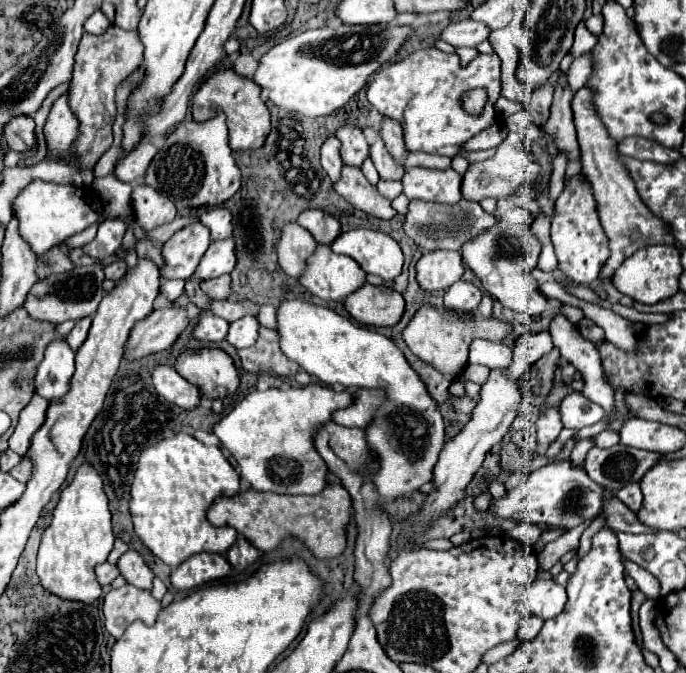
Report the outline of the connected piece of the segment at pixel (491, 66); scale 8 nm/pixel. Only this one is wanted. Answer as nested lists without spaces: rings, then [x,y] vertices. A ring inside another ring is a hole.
[[[434,47],[418,49],[404,59],[386,63],[374,73],[366,87],[366,97],[384,117],[396,119],[402,125],[408,151],[454,157],[468,139],[496,123],[494,103],[500,97],[500,59],[498,55],[478,55],[474,61],[462,65],[456,53],[448,55]],[[478,87],[486,91],[488,101],[480,117],[472,117],[462,109],[462,95]]]

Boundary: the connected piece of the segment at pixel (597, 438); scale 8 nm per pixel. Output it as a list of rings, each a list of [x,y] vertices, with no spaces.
[[[602,431],[598,435],[594,435],[594,445],[600,447],[600,449],[606,449],[606,447],[612,447],[618,443],[618,433],[612,433],[612,431]]]

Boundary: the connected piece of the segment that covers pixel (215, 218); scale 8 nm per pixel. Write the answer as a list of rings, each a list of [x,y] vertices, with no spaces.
[[[214,207],[198,215],[198,221],[210,229],[212,241],[232,235],[232,213],[226,207]]]

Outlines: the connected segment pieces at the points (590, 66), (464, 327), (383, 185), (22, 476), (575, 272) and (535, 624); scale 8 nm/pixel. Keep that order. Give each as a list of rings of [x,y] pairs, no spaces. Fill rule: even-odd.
[[[584,53],[580,57],[574,59],[574,63],[568,69],[568,83],[574,91],[578,91],[582,85],[588,83],[590,75],[594,73],[594,63],[592,63],[592,55]]]
[[[424,305],[414,319],[408,323],[404,329],[402,337],[410,351],[420,357],[422,361],[434,365],[440,373],[450,375],[452,379],[462,373],[468,361],[468,345],[474,339],[490,339],[490,341],[502,341],[510,333],[510,325],[496,321],[496,319],[484,319],[476,313],[476,317],[460,317],[456,313],[444,311],[444,309],[434,309],[432,305]]]
[[[380,179],[380,181],[376,183],[376,187],[378,187],[378,191],[380,191],[386,199],[394,199],[396,195],[402,193],[402,183],[400,183],[400,181],[384,181],[384,179]]]
[[[22,457],[22,461],[20,461],[16,467],[12,467],[12,469],[10,469],[10,475],[12,475],[12,477],[16,477],[18,481],[26,483],[26,481],[30,479],[30,469],[32,469],[30,459],[28,459],[28,457]]]
[[[580,173],[566,181],[564,191],[556,199],[550,239],[558,257],[558,269],[576,285],[590,285],[598,279],[606,259],[610,257],[608,239],[598,219],[598,207],[590,181]]]
[[[526,615],[520,621],[520,625],[518,625],[518,637],[520,637],[520,641],[534,639],[538,635],[538,631],[542,629],[542,625],[544,625],[544,621],[538,619],[536,615]]]

